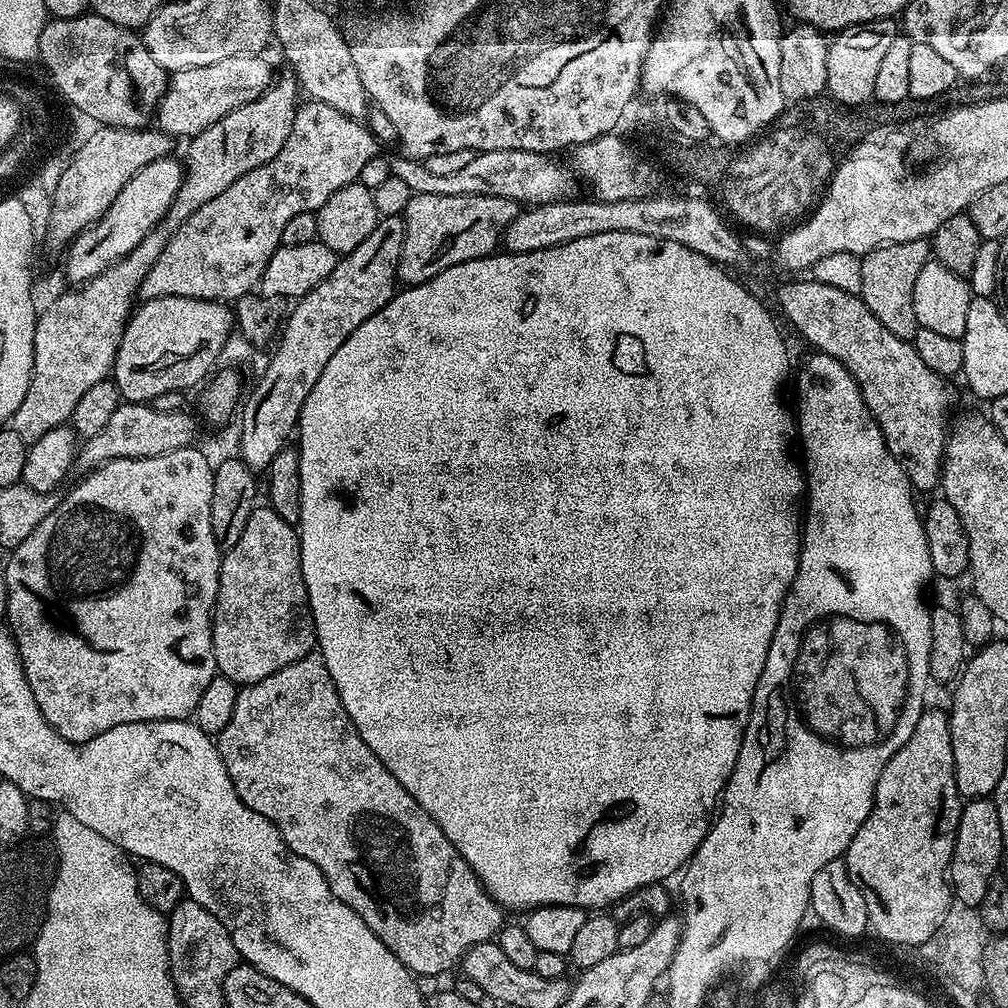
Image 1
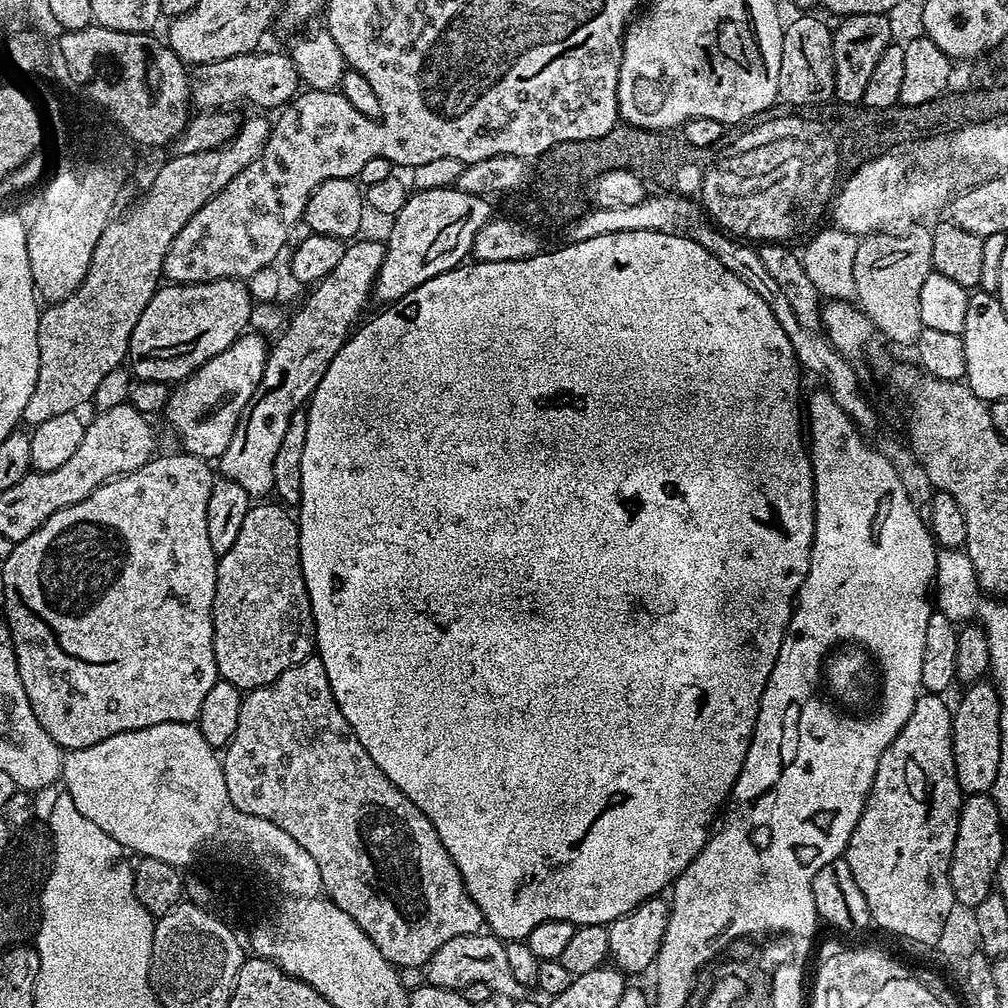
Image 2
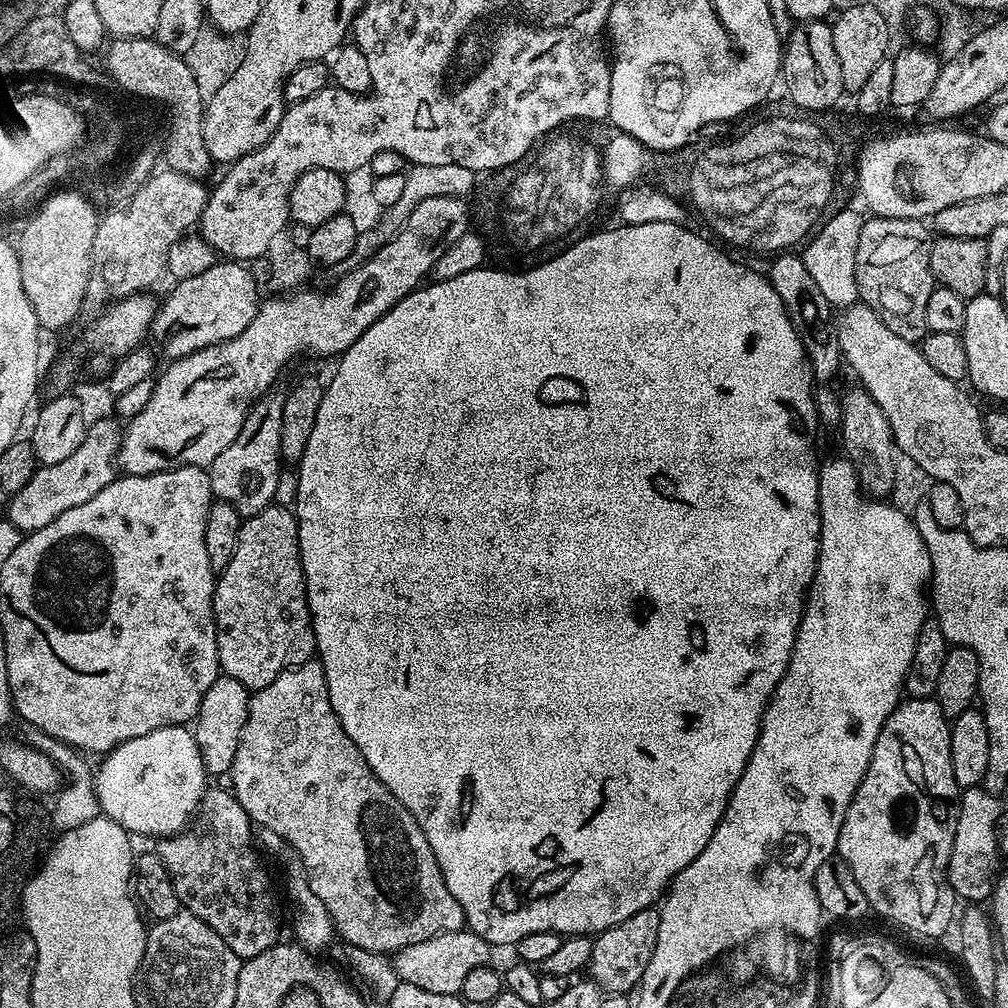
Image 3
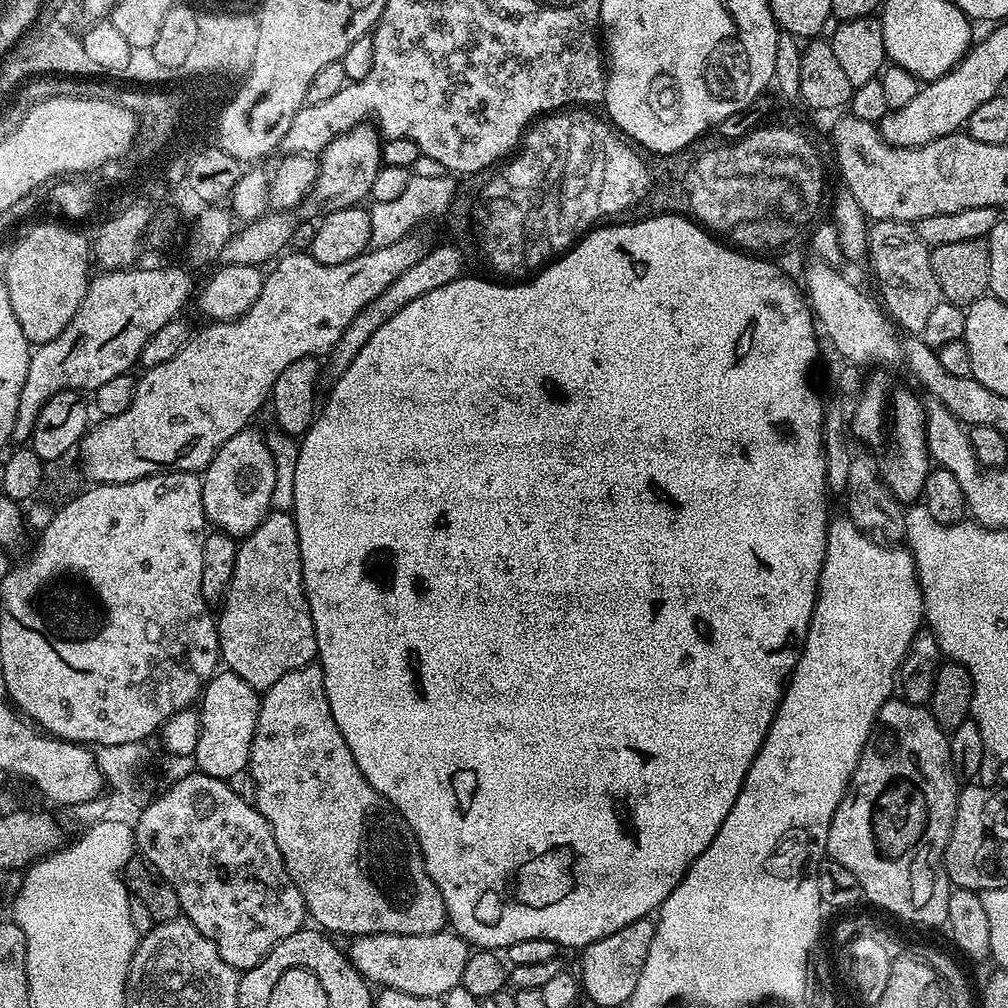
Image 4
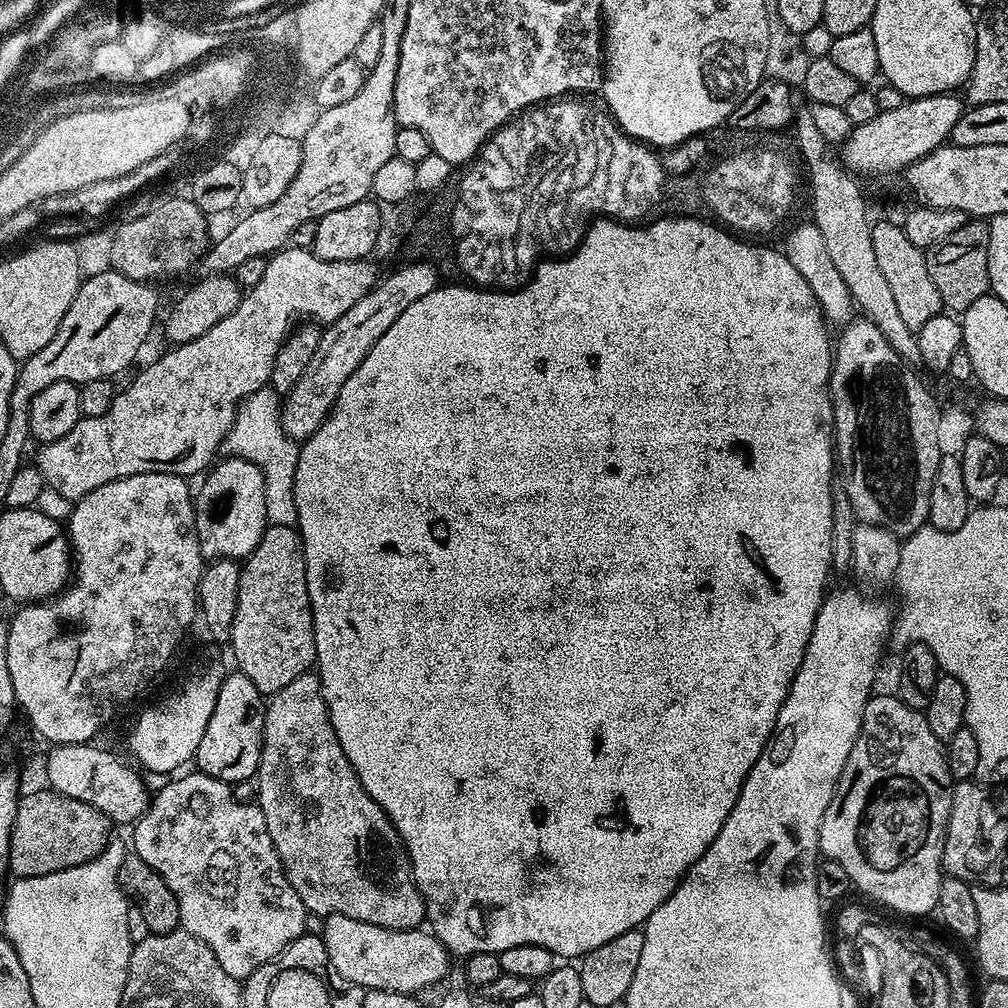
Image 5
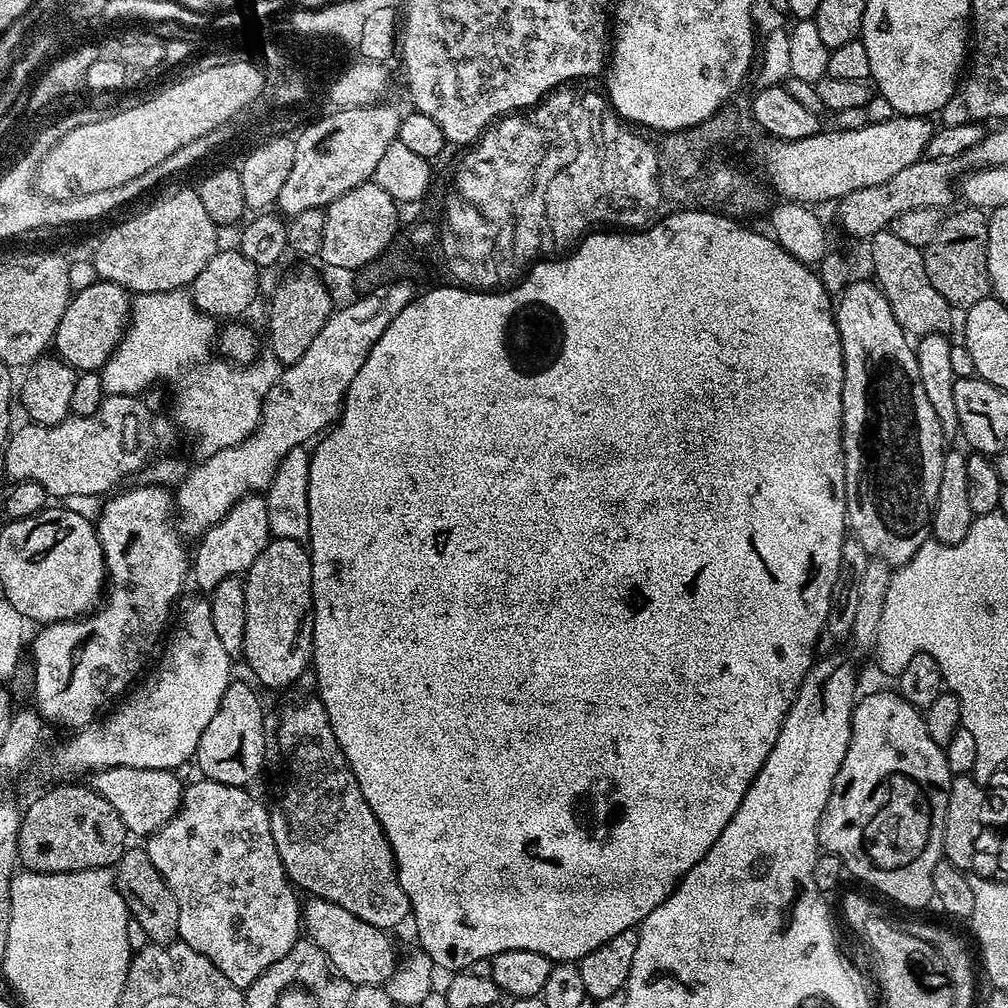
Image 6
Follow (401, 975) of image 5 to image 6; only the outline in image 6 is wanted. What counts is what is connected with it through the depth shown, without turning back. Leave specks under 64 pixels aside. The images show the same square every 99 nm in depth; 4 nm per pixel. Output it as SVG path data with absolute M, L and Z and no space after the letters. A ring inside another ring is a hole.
M317 896L305 899L302 904L302 928L307 939L318 945L322 954L326 954L333 972L354 986L383 986L397 968L396 948L388 937L391 935L385 929L370 926L370 922L354 918L350 910L342 910L342 906L334 906L334 902L326 902Z

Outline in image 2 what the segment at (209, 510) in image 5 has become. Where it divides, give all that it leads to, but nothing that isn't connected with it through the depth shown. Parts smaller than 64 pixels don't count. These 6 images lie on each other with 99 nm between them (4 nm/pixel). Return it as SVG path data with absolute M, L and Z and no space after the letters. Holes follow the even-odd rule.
M357 239L355 242L349 243L342 254L342 262L338 262L338 266L334 266L334 270L330 270L327 278L311 289L312 294L297 312L291 313L286 327L279 333L280 341L274 344L268 353L264 373L246 410L240 415L240 421L234 430L234 438L230 438L230 446L226 446L226 450L218 457L219 475L230 482L238 482L238 486L242 486L242 490L246 490L248 497L264 498L267 497L264 495L272 492L274 454L278 454L278 446L282 446L286 426L290 426L290 418L293 414L297 410L303 409L312 399L318 382L322 382L322 374L326 374L326 366L330 366L334 354L338 354L340 347L352 335L354 325L365 315L365 313L363 314L364 307L367 306L368 299L370 301L373 299L376 275L382 266L383 258L383 243L364 239Z

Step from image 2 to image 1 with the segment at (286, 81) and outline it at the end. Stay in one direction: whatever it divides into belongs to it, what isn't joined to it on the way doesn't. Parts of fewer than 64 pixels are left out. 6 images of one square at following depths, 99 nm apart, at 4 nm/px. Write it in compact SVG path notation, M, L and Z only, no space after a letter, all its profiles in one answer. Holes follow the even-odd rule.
M247 52L246 54L234 54L234 58L221 58L210 66L194 66L190 70L171 73L168 88L164 91L164 97L156 108L155 123L160 131L168 132L174 138L191 138L197 136L202 130L214 126L214 122L221 120L226 114L238 110L238 106L246 106L254 102L272 87L274 75L272 68L264 61L260 54Z

